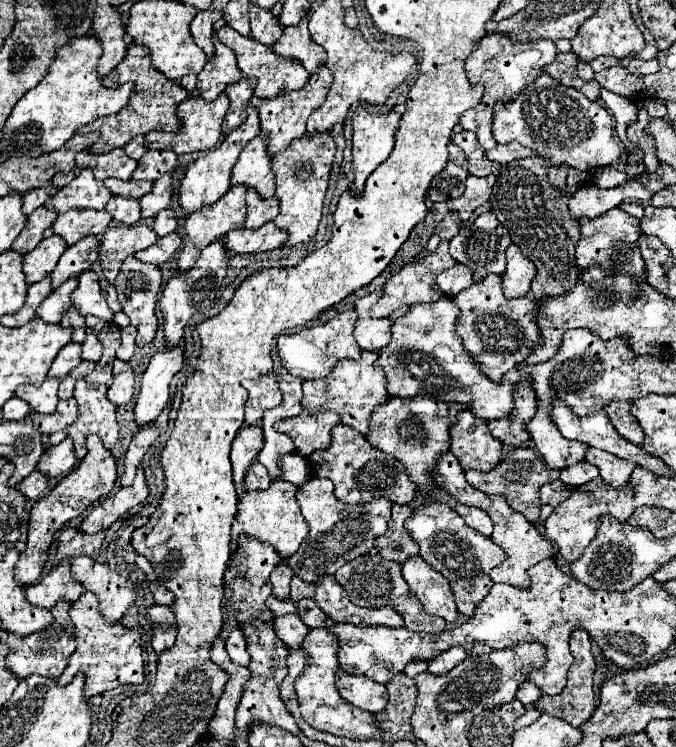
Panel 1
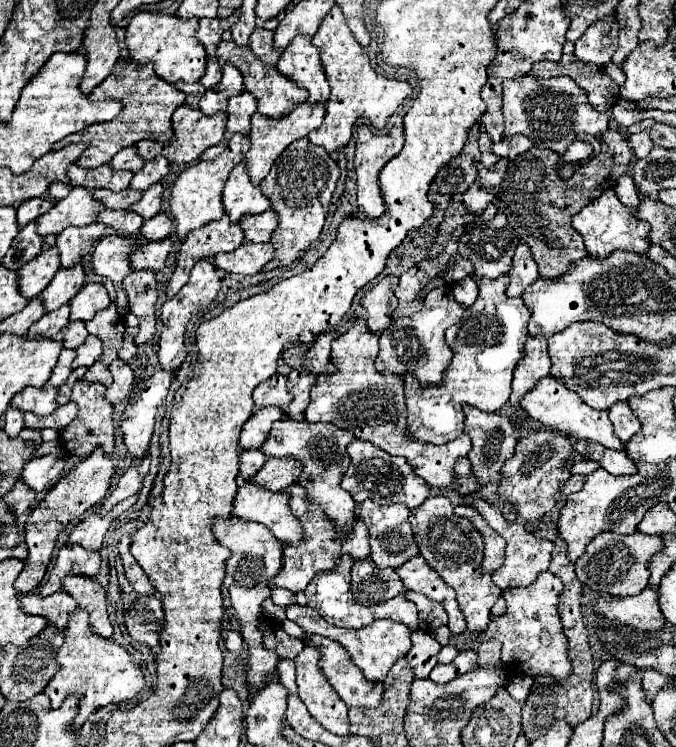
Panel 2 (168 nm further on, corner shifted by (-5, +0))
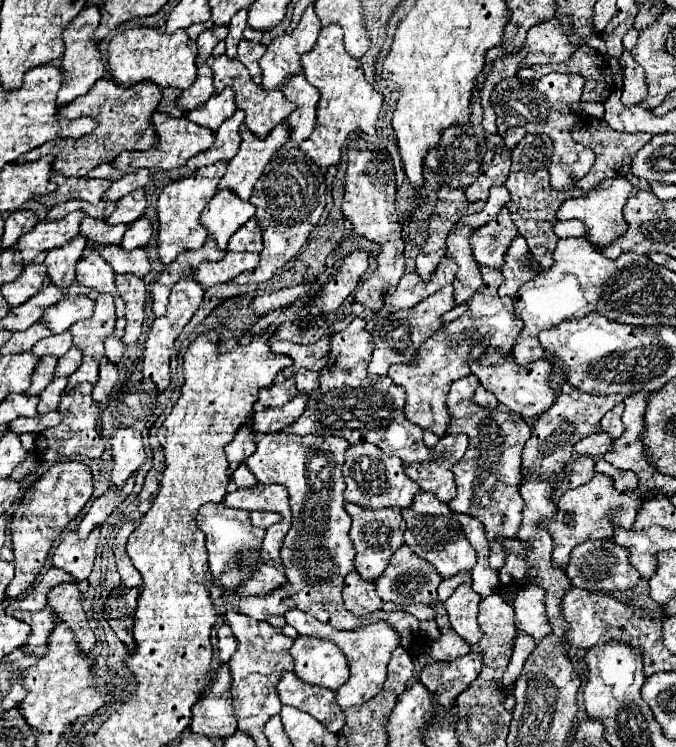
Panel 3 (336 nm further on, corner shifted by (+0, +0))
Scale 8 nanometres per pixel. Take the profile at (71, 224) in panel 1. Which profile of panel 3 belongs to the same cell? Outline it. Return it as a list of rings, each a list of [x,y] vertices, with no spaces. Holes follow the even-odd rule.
[[[75,237],[75,241],[59,247],[59,249],[51,249],[45,257],[45,267],[47,267],[47,275],[51,279],[53,285],[65,289],[75,281],[75,265],[83,255],[87,241],[85,237]]]

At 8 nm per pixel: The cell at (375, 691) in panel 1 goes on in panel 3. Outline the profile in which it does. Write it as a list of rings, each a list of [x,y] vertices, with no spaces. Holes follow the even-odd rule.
[[[301,635],[289,653],[295,659],[295,675],[305,683],[335,691],[349,679],[347,659],[331,641]]]

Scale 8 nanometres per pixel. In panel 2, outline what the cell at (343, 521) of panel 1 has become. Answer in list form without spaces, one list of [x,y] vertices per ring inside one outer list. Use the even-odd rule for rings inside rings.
[[[290,485],[284,489],[286,493],[290,493],[290,507],[296,513],[296,517],[302,521],[304,525],[304,539],[300,541],[298,547],[284,547],[284,559],[282,559],[282,569],[280,573],[272,579],[272,587],[284,587],[290,589],[292,593],[304,591],[306,585],[310,583],[310,579],[322,571],[332,571],[336,567],[336,561],[342,555],[350,555],[352,559],[364,559],[370,555],[370,545],[368,545],[368,527],[364,525],[364,521],[356,519],[352,525],[352,531],[340,531],[336,523],[332,523],[326,513],[312,505],[308,501],[308,493],[304,493],[304,487],[300,485]]]

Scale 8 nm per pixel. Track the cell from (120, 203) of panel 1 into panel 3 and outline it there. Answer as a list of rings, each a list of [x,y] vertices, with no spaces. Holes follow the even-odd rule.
[[[85,217],[81,223],[81,235],[97,245],[119,245],[125,229],[125,225],[107,225],[93,217]]]

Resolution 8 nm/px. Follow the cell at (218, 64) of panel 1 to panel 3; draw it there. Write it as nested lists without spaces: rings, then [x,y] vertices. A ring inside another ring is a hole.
[[[225,89],[221,95],[213,95],[205,105],[193,109],[191,113],[187,113],[187,119],[207,127],[211,131],[217,131],[219,125],[231,117],[231,113],[235,113],[235,95],[231,89]]]

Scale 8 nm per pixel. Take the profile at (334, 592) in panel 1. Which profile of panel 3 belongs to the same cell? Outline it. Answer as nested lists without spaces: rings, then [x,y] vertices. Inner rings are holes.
[[[263,435],[257,441],[257,451],[245,461],[255,479],[263,485],[279,483],[289,493],[291,505],[291,529],[283,539],[281,565],[285,569],[287,581],[283,587],[275,589],[265,597],[243,597],[239,601],[239,611],[257,621],[267,621],[273,615],[285,615],[289,609],[299,609],[321,623],[329,623],[335,629],[357,629],[371,625],[375,621],[385,621],[391,625],[401,639],[403,649],[419,639],[419,621],[407,611],[375,611],[367,617],[355,617],[343,607],[341,589],[345,575],[353,571],[355,549],[349,539],[351,517],[343,509],[343,455],[349,443],[343,437],[321,437],[321,435]]]

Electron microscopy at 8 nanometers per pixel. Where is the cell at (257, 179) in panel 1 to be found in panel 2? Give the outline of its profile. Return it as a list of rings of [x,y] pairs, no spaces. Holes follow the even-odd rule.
[[[240,161],[232,169],[222,193],[222,201],[230,221],[240,221],[242,215],[250,215],[250,213],[256,215],[270,209],[268,197],[260,193],[258,185],[252,185],[248,177],[248,167],[244,165],[244,161]]]

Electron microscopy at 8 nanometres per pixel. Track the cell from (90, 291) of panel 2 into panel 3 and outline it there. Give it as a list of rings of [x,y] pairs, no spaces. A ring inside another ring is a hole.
[[[77,295],[77,297],[67,297],[51,305],[43,317],[41,323],[45,323],[51,333],[63,333],[67,331],[75,321],[87,319],[93,313],[93,301],[89,297]]]

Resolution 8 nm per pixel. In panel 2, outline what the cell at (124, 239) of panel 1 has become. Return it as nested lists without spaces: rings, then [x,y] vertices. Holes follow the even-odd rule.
[[[106,235],[100,239],[100,243],[96,245],[96,249],[92,253],[92,269],[94,269],[94,273],[98,273],[114,283],[118,307],[128,307],[122,279],[132,271],[130,255],[138,247],[140,247],[140,239],[136,239],[136,237]]]

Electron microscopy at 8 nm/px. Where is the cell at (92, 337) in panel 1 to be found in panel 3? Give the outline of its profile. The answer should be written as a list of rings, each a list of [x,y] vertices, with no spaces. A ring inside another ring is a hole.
[[[71,347],[63,357],[57,359],[55,377],[69,377],[79,365],[81,365],[81,351],[77,347]]]

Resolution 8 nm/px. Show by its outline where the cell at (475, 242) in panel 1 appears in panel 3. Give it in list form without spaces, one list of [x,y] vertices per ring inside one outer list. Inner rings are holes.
[[[505,205],[493,221],[475,229],[475,233],[471,235],[471,249],[475,261],[499,269],[503,265],[503,255],[515,237],[517,229],[511,221],[511,211]]]

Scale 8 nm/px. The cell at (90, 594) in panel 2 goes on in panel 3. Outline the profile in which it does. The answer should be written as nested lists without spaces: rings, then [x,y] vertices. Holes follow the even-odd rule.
[[[61,583],[53,587],[47,595],[47,607],[55,613],[59,621],[67,623],[69,629],[73,629],[81,653],[89,653],[95,647],[95,635],[89,629],[89,623],[81,609],[81,597],[77,585]]]

